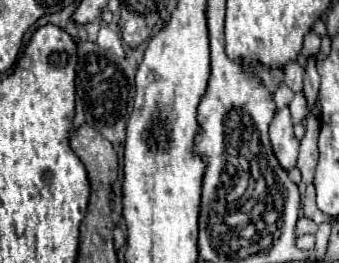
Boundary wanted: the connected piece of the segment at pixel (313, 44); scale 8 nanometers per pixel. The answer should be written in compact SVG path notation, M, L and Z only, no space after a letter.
M310 30L310 32L306 34L306 38L304 38L302 54L304 54L304 56L316 56L318 50L320 50L320 36L318 36L314 30Z

